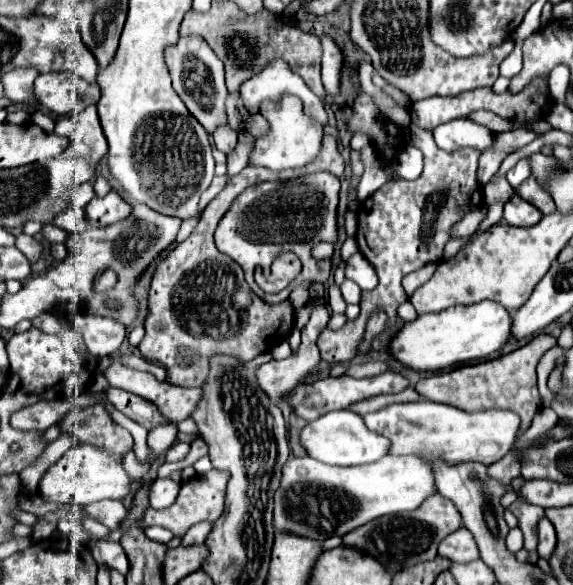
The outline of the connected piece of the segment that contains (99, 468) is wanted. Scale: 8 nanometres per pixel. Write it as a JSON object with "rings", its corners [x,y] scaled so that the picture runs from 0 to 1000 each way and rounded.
{"rings":[[[133,757],[105,788],[98,788],[73,815],[66,839],[80,856],[91,860],[126,860],[126,863],[161,863],[182,853],[216,856],[227,843],[230,819],[216,805],[216,781],[202,778],[182,764],[157,757]]]}

